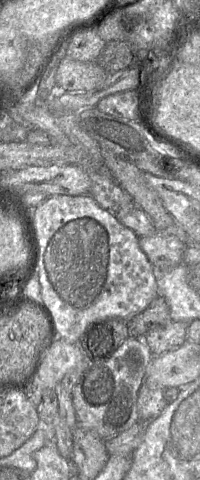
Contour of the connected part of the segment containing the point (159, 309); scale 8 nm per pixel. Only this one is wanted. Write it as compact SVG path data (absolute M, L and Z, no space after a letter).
M157 296L141 313L127 320L131 337L144 338L154 328L163 326L171 321L167 301Z

